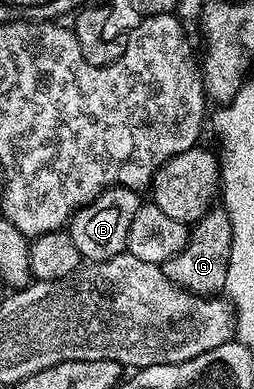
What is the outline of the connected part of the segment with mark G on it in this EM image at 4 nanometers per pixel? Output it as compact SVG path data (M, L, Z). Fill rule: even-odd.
M223 208L207 210L198 221L191 223L188 242L169 262L163 263L166 276L191 294L216 296L224 290L226 272L230 272L232 225L228 211Z

